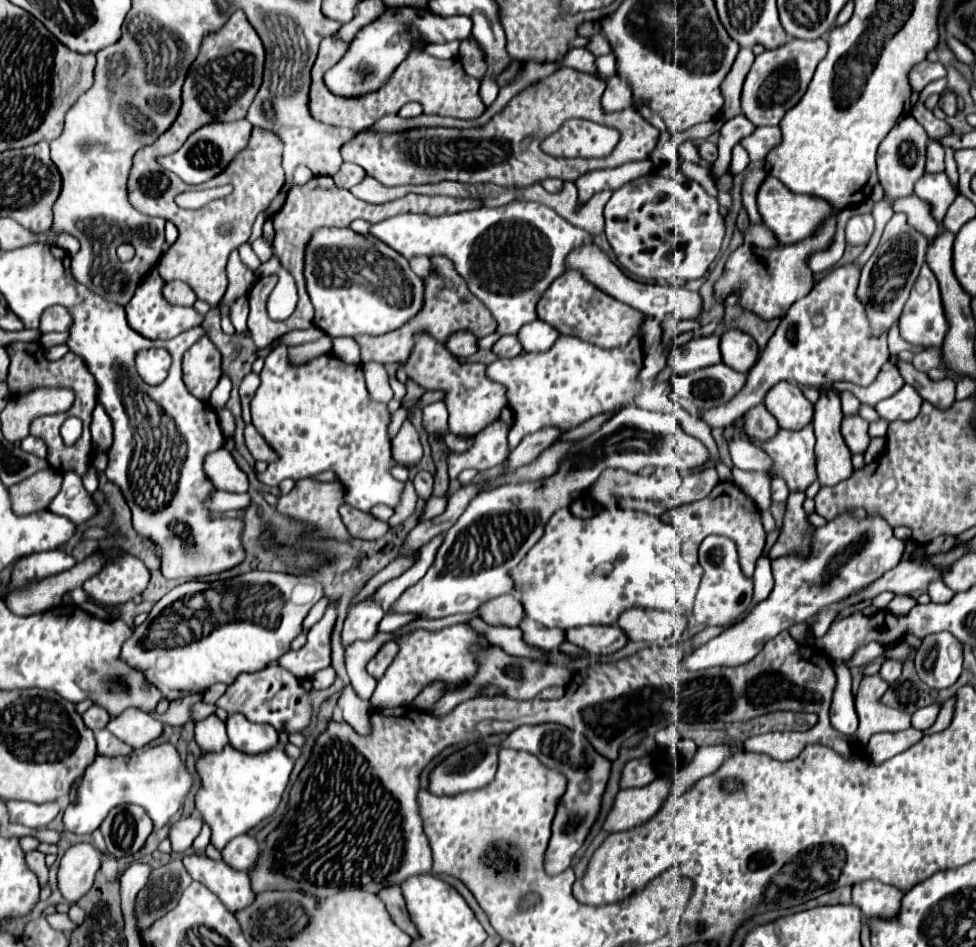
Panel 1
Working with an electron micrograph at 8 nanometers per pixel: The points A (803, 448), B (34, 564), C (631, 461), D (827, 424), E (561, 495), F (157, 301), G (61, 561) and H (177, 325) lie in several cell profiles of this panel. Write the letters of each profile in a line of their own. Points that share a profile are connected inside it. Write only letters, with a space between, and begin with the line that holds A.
A
B G
C E
D
F H

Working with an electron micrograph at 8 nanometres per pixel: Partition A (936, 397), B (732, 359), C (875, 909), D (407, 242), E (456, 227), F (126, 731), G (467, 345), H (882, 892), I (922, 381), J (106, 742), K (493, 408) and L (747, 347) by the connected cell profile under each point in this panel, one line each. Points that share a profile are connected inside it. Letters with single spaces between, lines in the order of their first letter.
A I
B L
C H
D E
F
G
J
K

